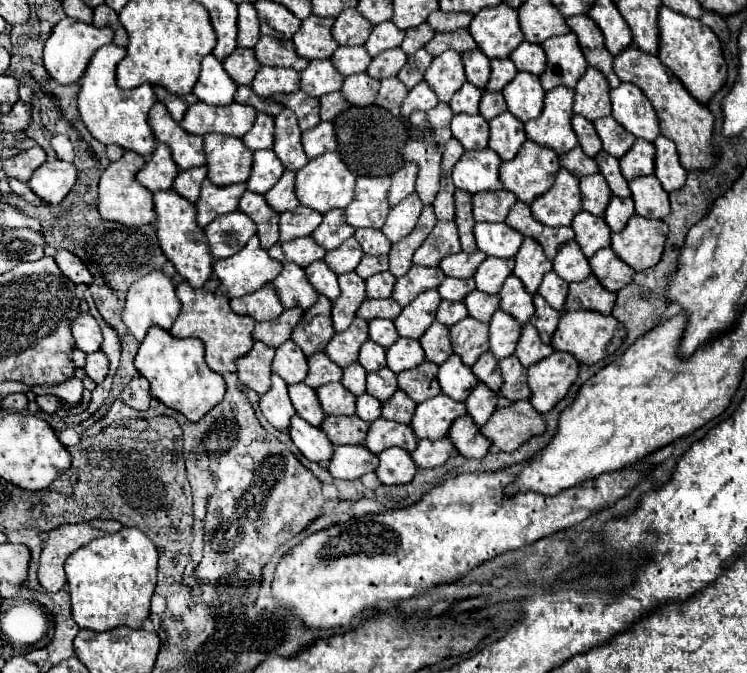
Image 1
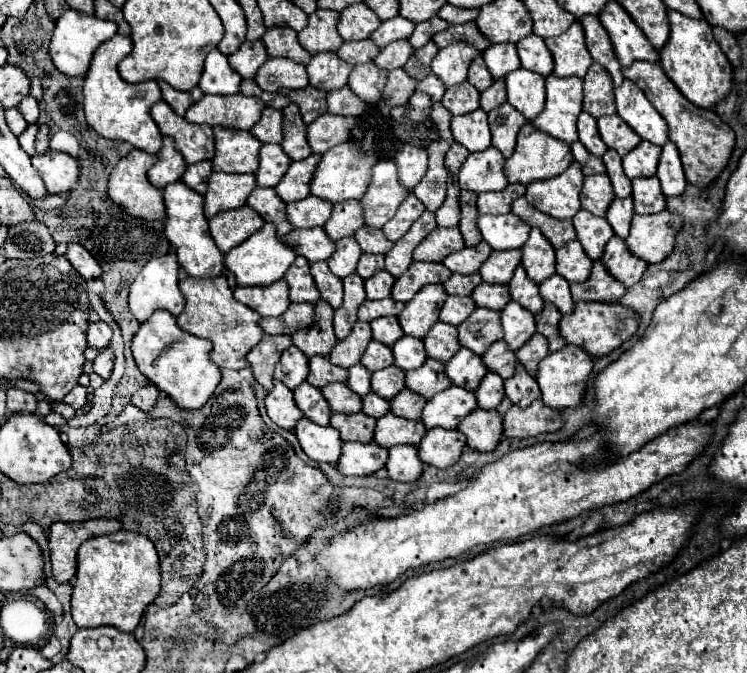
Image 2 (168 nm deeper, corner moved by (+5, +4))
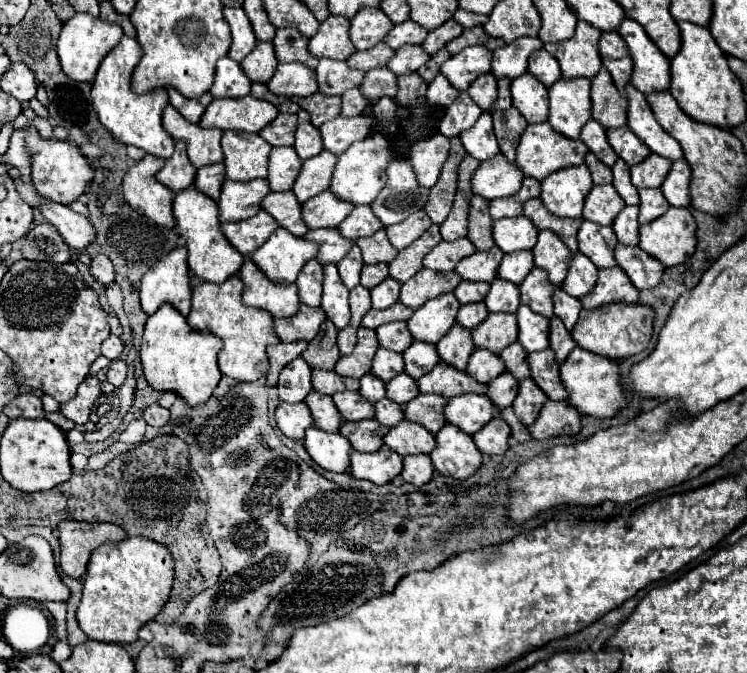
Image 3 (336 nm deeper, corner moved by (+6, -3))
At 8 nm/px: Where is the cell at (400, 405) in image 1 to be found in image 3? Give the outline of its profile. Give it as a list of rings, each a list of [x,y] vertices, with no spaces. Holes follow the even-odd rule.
[[[416,395],[404,405],[404,419],[420,423],[430,433],[438,433],[444,425],[442,407],[446,405],[446,401],[448,399],[440,395]]]

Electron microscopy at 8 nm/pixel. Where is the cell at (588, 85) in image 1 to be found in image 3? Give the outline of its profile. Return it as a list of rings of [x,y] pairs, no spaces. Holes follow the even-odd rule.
[[[606,69],[592,79],[592,119],[606,129],[626,125],[626,97],[618,93]]]

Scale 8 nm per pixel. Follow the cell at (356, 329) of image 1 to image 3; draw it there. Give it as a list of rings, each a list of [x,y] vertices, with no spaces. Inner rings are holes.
[[[360,327],[358,329],[358,343],[354,347],[354,353],[350,353],[346,357],[340,357],[334,371],[342,377],[360,379],[364,373],[370,371],[370,363],[372,363],[372,357],[376,353],[376,349],[378,349],[376,331]]]

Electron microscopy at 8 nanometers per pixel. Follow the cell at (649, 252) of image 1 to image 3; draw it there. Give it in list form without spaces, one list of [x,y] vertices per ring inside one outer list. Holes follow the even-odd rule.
[[[670,207],[652,223],[640,225],[638,247],[650,257],[662,261],[664,267],[686,261],[696,247],[696,221],[688,209]]]

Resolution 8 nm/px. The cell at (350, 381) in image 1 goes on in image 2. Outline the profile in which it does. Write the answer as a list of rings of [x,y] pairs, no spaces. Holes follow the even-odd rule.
[[[363,364],[351,366],[351,368],[349,368],[347,386],[349,386],[355,394],[359,394],[359,396],[369,394],[369,392],[371,392],[371,372],[369,372]]]

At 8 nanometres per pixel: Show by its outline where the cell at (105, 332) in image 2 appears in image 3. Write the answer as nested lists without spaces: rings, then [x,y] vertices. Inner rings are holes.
[[[110,335],[110,337],[108,337],[106,341],[102,341],[102,345],[100,345],[102,355],[108,357],[108,359],[112,359],[112,361],[122,355],[122,349],[124,349],[124,345],[122,345],[122,341],[120,341],[116,335]]]

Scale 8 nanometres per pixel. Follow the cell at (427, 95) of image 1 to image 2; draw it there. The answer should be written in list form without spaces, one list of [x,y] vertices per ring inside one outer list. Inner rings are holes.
[[[429,74],[427,78],[423,78],[419,84],[417,84],[417,92],[423,92],[423,94],[429,94],[433,102],[439,102],[445,94],[445,86],[443,82],[435,76],[435,74]]]

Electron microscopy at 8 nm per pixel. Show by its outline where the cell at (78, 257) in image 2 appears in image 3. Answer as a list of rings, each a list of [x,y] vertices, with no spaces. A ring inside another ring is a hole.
[[[94,255],[90,265],[88,265],[88,271],[92,277],[96,277],[96,281],[100,281],[102,285],[108,285],[114,281],[114,265],[108,257],[104,255]]]

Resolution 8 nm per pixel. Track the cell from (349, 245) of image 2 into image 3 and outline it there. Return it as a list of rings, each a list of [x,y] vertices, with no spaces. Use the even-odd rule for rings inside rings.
[[[354,243],[350,253],[338,263],[338,273],[340,273],[340,279],[344,281],[344,285],[348,289],[356,287],[360,283],[360,269],[362,269],[364,261],[362,261],[362,253],[358,249],[358,245]]]

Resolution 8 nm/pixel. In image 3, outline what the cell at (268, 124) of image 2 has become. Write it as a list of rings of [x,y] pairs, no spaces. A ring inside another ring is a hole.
[[[278,113],[278,117],[260,131],[260,137],[268,141],[272,147],[294,145],[294,131],[296,131],[296,115]]]

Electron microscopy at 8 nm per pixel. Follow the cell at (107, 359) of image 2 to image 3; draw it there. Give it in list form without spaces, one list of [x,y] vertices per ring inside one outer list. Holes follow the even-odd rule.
[[[112,361],[110,365],[108,365],[108,373],[106,373],[106,379],[108,379],[108,383],[112,383],[114,387],[120,387],[122,383],[124,383],[124,379],[126,379],[126,363],[124,361]]]

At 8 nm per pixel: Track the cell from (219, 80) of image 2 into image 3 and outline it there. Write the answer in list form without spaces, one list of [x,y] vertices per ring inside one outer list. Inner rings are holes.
[[[228,57],[216,63],[214,85],[210,87],[212,97],[244,97],[250,93],[250,81],[240,69],[240,65]]]

